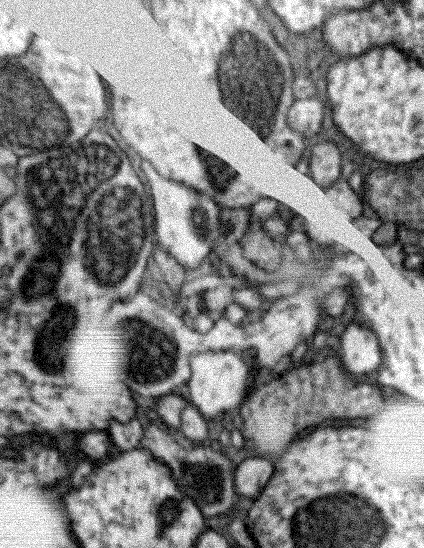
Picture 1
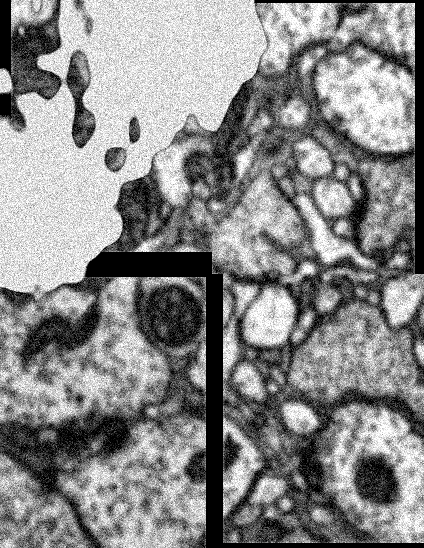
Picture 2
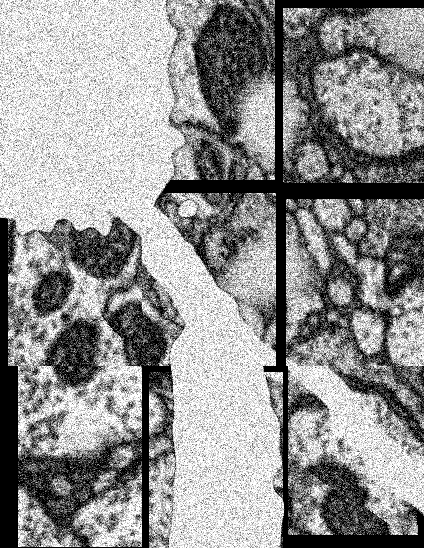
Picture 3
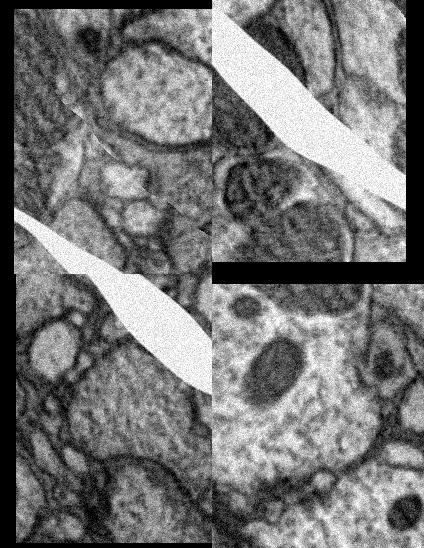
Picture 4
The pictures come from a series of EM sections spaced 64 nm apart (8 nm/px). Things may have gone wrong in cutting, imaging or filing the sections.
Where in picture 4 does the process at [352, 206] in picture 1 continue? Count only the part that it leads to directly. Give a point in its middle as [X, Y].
[139, 220]

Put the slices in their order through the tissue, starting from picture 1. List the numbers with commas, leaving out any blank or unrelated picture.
1, 3, 2, 4

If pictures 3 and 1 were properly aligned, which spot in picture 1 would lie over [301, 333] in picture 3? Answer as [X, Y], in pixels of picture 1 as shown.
[280, 361]

